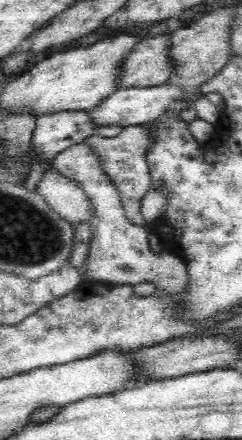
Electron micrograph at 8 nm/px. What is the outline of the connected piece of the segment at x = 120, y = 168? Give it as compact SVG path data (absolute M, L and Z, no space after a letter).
M146 124L128 125L122 129L119 135L112 138L101 137L99 134L94 133L91 137L87 137L87 139L83 139L81 142L89 144L91 150L97 154L103 172L111 178L113 186L115 186L120 194L127 219L135 225L148 226L149 232L154 233L152 225L149 225L145 221L143 214L139 211L141 199L145 197L145 194L150 190L152 185L147 158L144 155L144 149L146 148Z

